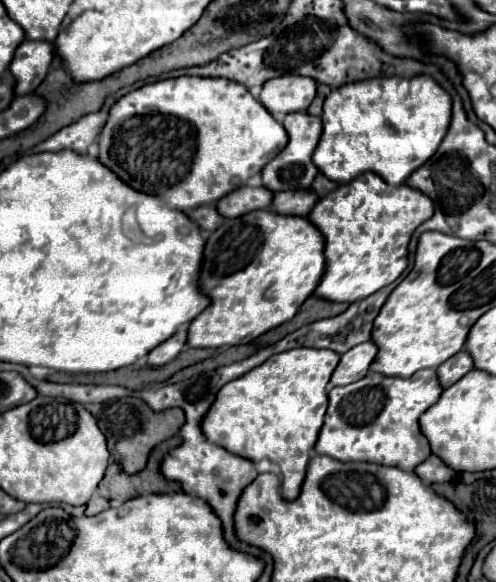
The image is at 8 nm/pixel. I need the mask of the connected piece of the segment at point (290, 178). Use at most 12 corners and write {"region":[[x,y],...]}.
{"region":[[284,117],[286,149],[262,171],[274,193],[308,189],[318,169],[312,153],[322,119]]}

